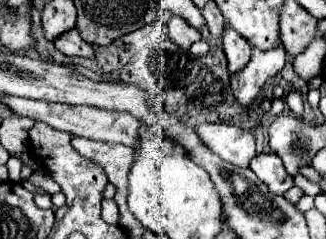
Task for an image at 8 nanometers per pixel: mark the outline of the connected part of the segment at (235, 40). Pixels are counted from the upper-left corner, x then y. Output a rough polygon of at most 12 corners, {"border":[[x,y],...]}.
{"border":[[224,27],[222,47],[228,71],[248,63],[252,45],[240,33]]}

